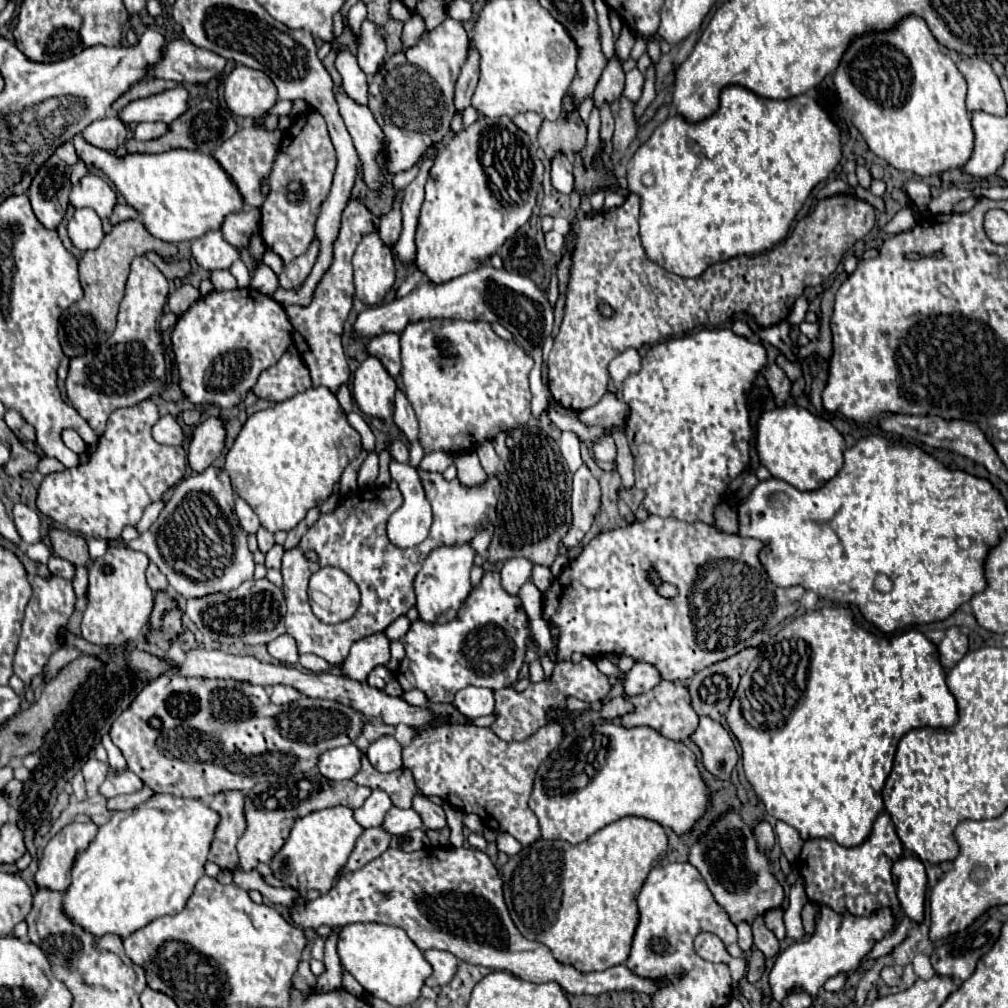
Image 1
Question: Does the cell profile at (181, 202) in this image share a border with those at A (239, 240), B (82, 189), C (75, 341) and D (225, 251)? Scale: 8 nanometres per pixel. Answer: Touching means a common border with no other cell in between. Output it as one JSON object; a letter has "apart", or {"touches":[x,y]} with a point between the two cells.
{"A":{"touches":[227,215]},"B":{"touches":[113,187]},"C":{"touches":[155,237]},"D":{"touches":[203,234]}}

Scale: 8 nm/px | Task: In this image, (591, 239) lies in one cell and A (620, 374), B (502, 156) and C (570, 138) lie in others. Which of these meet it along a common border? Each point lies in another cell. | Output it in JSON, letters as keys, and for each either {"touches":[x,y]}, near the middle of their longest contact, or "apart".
{"A":{"touches":[615,357]},"B":"apart","C":"apart"}

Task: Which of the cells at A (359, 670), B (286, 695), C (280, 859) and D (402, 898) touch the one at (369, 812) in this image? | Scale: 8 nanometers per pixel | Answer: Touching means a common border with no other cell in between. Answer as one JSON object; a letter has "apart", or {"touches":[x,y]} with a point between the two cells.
{"A":"apart","B":"apart","C":{"touches":[357,821]},"D":"apart"}

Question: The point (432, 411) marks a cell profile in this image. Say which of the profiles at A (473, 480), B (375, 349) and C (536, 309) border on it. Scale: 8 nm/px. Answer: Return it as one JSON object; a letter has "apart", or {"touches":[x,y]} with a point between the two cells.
{"A":{"touches":[463,451]},"B":{"touches":[400,356]},"C":{"touches":[446,318]}}

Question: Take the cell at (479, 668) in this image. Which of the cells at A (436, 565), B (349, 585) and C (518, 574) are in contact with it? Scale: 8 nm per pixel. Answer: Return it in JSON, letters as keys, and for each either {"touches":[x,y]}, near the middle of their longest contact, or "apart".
{"A":{"touches":[450,619]},"B":"apart","C":{"touches":[503,587]}}

